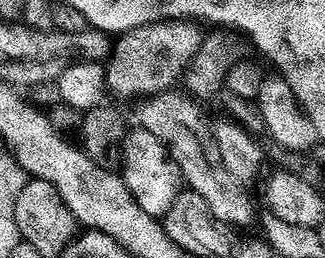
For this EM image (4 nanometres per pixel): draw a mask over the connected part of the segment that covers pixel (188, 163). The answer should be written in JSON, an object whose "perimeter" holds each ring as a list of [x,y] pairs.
{"perimeter":[[[171,89],[162,91],[137,107],[137,126],[152,133],[152,137],[166,146],[166,152],[180,169],[183,184],[189,190],[200,193],[208,209],[212,209],[212,214],[227,227],[237,229],[248,226],[254,219],[254,203],[246,192],[247,184],[241,183],[232,177],[232,173],[228,173],[228,169],[224,169],[224,161],[220,161],[220,149],[216,149],[216,141],[212,137],[211,120],[206,119],[202,112],[203,104],[181,90]]]}

